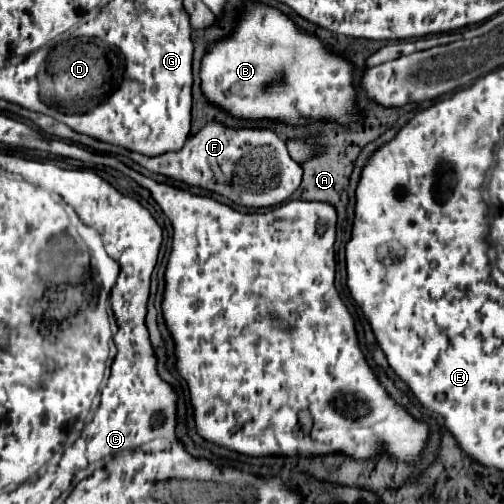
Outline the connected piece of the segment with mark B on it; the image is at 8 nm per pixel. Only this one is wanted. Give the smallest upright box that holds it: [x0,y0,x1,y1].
[200,5,358,125]

